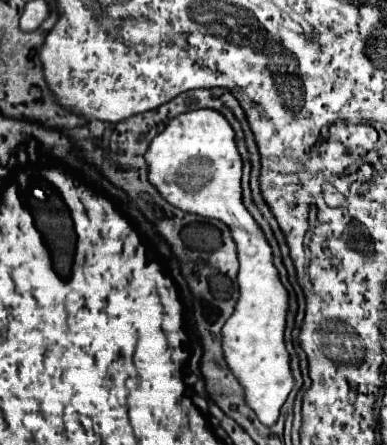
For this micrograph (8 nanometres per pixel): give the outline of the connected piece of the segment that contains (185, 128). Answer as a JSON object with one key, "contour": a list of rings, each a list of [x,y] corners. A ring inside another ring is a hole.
{"contour":[[[197,109],[171,119],[149,145],[145,161],[149,167],[149,183],[173,207],[217,219],[231,229],[239,259],[239,299],[233,315],[221,329],[223,355],[227,367],[243,387],[245,405],[255,411],[265,427],[275,425],[279,409],[293,389],[289,353],[285,351],[283,331],[289,297],[279,281],[279,273],[271,263],[271,247],[263,231],[243,207],[241,201],[241,157],[235,147],[235,133],[227,119],[215,109]]]}

